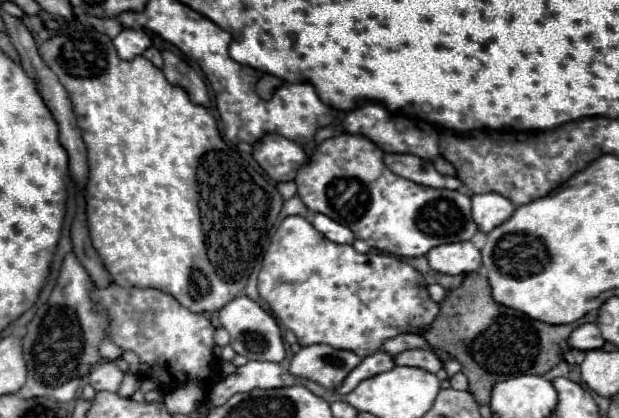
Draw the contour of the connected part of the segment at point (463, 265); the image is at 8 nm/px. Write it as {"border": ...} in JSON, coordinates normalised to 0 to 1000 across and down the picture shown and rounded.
{"border":[[[732,579],[712,584],[690,603],[693,636],[716,656],[758,656],[777,636],[777,603],[764,579]]]}

